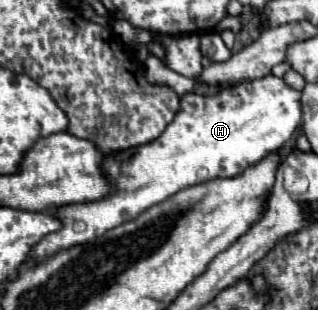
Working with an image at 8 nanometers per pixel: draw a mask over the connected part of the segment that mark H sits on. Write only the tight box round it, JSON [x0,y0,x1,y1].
[36,75,302,259]

